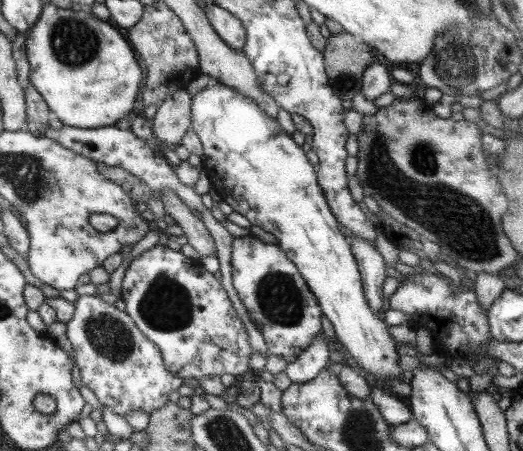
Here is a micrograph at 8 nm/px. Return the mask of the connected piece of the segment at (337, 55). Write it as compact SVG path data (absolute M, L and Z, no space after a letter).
M342 32L331 35L322 50L325 72L332 88L344 102L360 91L360 81L365 69L374 61L370 47L354 36Z

